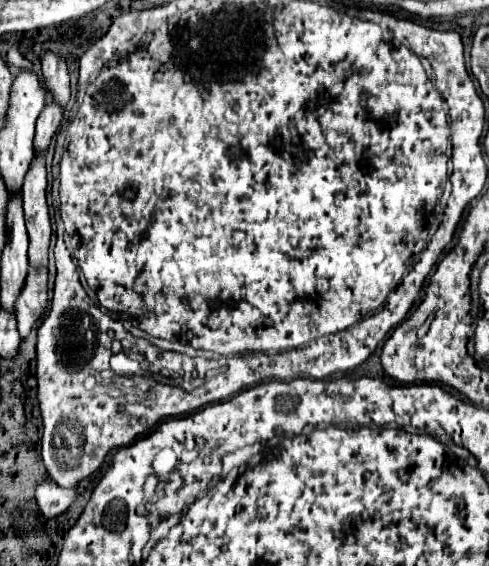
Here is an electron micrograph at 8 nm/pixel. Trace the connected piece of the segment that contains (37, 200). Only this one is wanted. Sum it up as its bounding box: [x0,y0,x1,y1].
[23,156,51,268]

